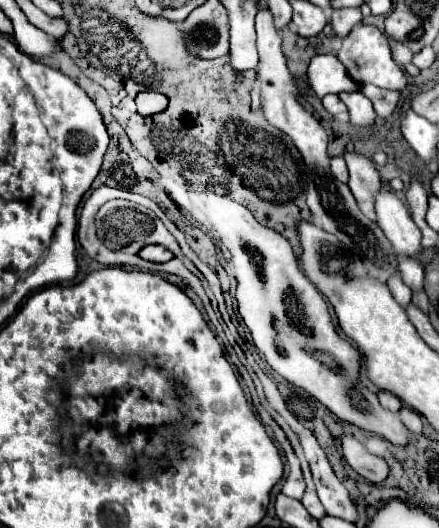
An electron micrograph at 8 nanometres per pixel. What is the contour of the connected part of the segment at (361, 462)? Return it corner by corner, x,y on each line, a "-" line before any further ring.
344,434
342,436
342,452
344,452
344,458
346,462
362,476
366,478
368,482
372,484
380,484
386,480
388,476
388,464
384,458
380,456
374,456
366,450
366,446
356,440
352,434

